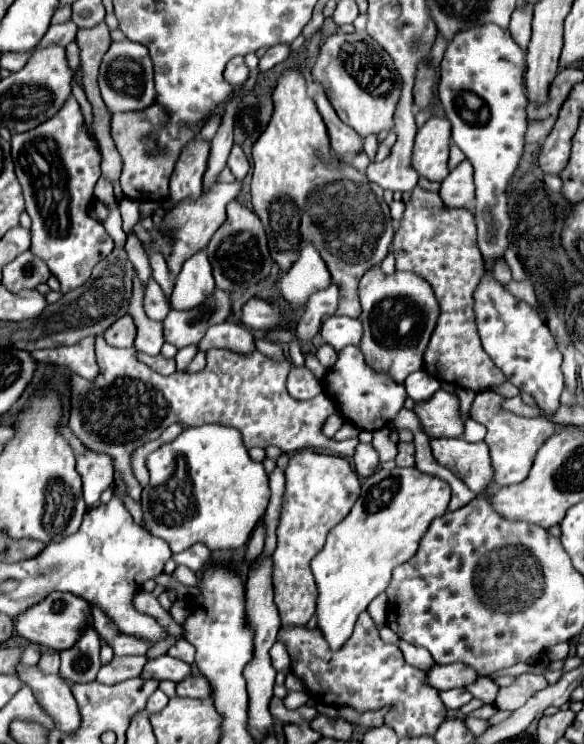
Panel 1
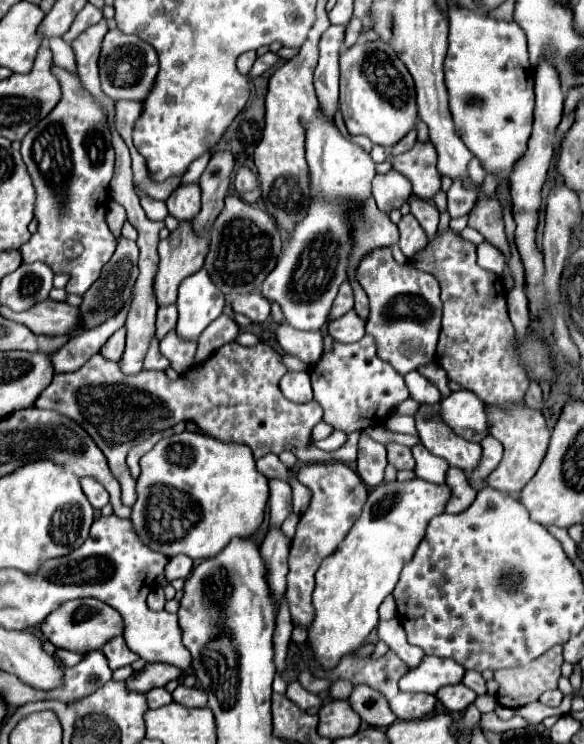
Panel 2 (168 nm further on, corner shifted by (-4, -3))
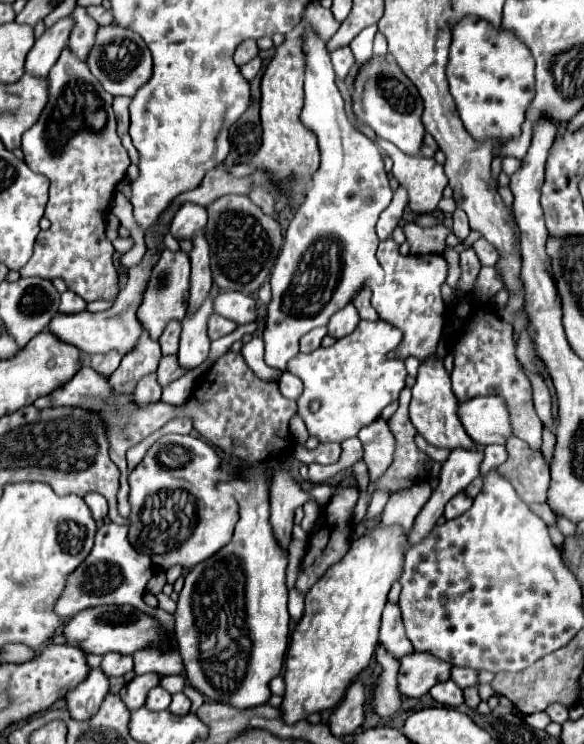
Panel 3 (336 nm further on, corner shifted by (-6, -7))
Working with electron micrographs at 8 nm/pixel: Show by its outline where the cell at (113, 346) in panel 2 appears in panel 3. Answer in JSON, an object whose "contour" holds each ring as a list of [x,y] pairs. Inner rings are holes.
{"contour":[[[110,351],[110,353],[106,353],[106,355],[92,355],[90,359],[92,359],[90,367],[92,367],[94,371],[98,371],[100,375],[108,377],[108,375],[112,375],[112,373],[118,369],[122,357],[120,357],[116,351]]]}

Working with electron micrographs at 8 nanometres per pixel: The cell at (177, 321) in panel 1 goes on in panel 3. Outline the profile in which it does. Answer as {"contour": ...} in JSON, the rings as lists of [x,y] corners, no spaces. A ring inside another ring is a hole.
{"contour":[[[164,355],[162,361],[160,361],[160,367],[158,367],[156,375],[158,375],[158,383],[160,383],[162,387],[166,387],[166,385],[172,383],[174,379],[182,377],[182,369],[180,369],[180,365],[178,365],[176,355]]]}

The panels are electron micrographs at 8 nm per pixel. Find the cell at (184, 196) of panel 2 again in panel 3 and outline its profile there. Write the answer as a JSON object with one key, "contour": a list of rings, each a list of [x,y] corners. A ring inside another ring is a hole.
{"contour":[[[184,203],[176,211],[176,215],[170,223],[170,235],[178,241],[192,239],[194,233],[202,231],[204,227],[206,227],[206,207]]]}

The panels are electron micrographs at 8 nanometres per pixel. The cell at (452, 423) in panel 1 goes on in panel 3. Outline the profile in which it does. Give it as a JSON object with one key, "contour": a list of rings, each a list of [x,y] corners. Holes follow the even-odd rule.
{"contour":[[[474,397],[460,405],[460,421],[478,445],[504,445],[512,435],[510,415],[502,397]]]}

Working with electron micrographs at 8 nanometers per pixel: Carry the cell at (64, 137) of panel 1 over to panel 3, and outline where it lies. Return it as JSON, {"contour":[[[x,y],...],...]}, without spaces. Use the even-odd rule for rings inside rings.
{"contour":[[[68,47],[62,49],[60,59],[50,71],[50,87],[48,87],[48,103],[40,115],[40,119],[24,133],[22,151],[24,161],[34,173],[42,173],[50,179],[50,199],[44,211],[44,217],[50,219],[50,229],[40,231],[34,255],[20,269],[22,277],[62,277],[68,289],[81,296],[84,301],[114,301],[120,293],[118,287],[118,271],[112,263],[114,247],[106,239],[104,233],[104,215],[110,209],[110,199],[114,197],[116,185],[126,177],[126,169],[130,165],[128,153],[116,135],[116,117],[112,111],[112,95],[106,93],[98,79],[92,77],[88,65],[78,61]]]}

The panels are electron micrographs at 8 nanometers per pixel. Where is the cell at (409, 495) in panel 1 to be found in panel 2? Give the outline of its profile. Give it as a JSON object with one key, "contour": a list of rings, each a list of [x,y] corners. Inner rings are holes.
{"contour":[[[410,479],[410,481],[390,481],[374,487],[368,493],[368,501],[362,509],[362,515],[352,525],[348,535],[342,539],[342,543],[336,547],[332,555],[328,555],[318,573],[316,573],[316,589],[312,595],[312,605],[316,609],[316,617],[312,625],[308,627],[308,645],[314,651],[314,659],[320,661],[324,669],[332,669],[338,665],[338,661],[346,655],[356,651],[366,635],[378,625],[378,607],[380,603],[394,591],[398,575],[402,571],[402,565],[410,561],[424,539],[426,525],[432,517],[442,515],[446,511],[446,505],[450,501],[452,491],[446,483],[436,485],[428,483],[424,479]]]}

